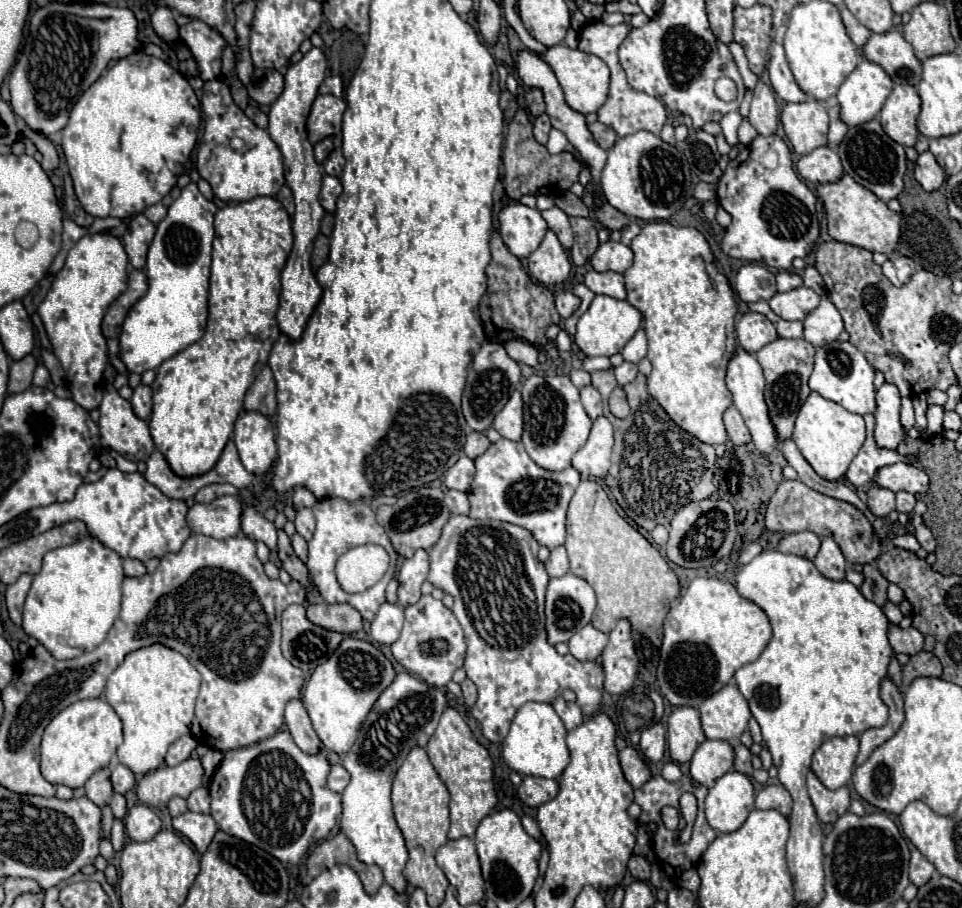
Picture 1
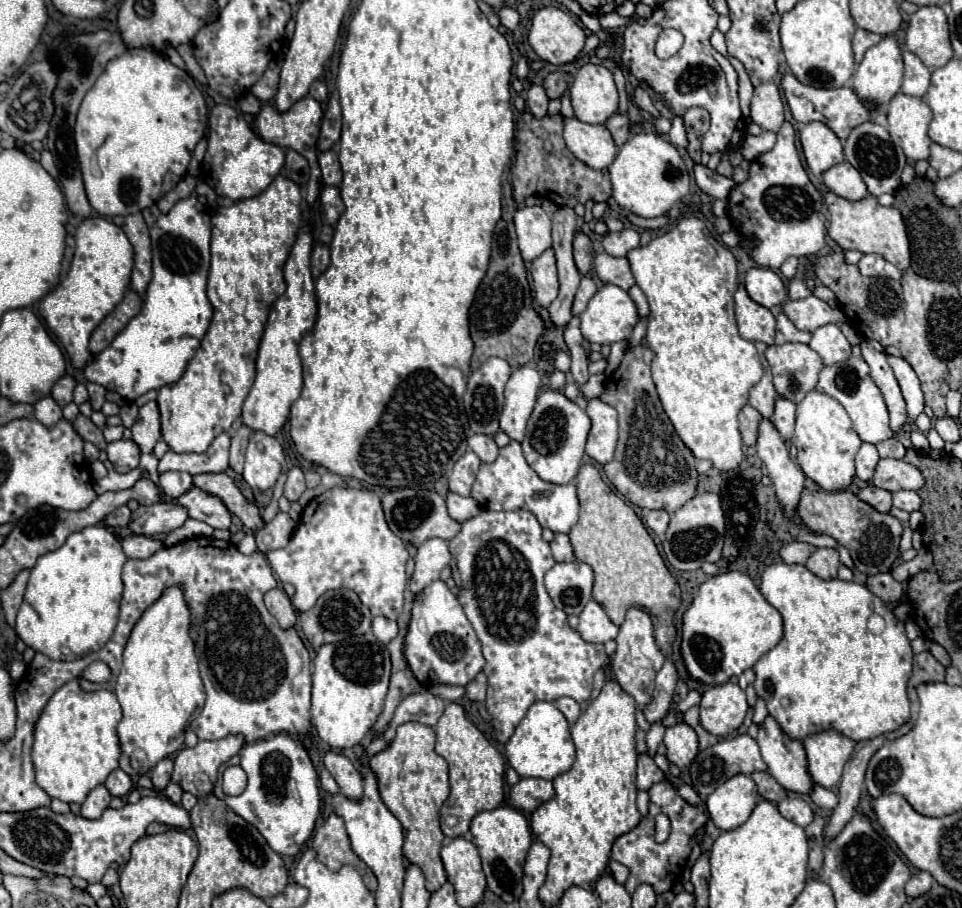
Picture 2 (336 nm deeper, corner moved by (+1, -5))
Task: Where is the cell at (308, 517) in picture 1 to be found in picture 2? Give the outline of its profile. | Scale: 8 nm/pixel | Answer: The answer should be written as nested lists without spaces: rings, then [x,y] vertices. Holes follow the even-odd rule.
[[[291,467],[291,469],[289,469],[287,483],[285,483],[285,497],[287,497],[289,501],[297,501],[303,491],[305,491],[303,471],[301,471],[299,467]]]

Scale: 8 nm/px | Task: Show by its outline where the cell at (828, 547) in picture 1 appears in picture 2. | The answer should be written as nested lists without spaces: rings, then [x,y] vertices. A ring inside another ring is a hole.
[[[817,549],[809,561],[805,563],[805,567],[815,573],[821,579],[837,579],[837,569],[839,569],[839,553],[835,549]]]

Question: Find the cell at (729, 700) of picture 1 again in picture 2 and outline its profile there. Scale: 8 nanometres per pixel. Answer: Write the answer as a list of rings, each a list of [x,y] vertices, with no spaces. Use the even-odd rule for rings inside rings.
[[[737,683],[709,687],[699,703],[701,725],[711,735],[729,735],[745,719],[747,713],[745,691]]]

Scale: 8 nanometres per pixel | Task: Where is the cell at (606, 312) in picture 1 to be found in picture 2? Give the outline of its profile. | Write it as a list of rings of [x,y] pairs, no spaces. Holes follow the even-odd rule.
[[[607,283],[581,313],[581,333],[591,343],[611,345],[629,339],[637,321],[637,307],[629,293]]]

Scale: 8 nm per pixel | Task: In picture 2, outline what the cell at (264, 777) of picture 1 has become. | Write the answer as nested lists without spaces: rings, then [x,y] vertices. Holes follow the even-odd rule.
[[[277,733],[267,739],[247,743],[235,757],[223,763],[219,767],[215,795],[223,799],[237,815],[255,825],[271,849],[279,855],[297,855],[311,837],[319,817],[317,771],[307,755],[307,749],[289,733]],[[229,765],[239,765],[249,777],[247,789],[237,797],[229,797],[221,791],[221,775]]]

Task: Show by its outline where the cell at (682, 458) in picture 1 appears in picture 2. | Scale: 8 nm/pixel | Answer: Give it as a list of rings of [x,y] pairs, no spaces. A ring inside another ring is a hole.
[[[633,347],[625,353],[621,367],[605,381],[601,401],[613,405],[619,413],[619,443],[611,463],[603,467],[609,481],[631,503],[645,509],[665,509],[675,513],[697,491],[695,457],[675,433],[651,379],[653,351],[649,347]]]

